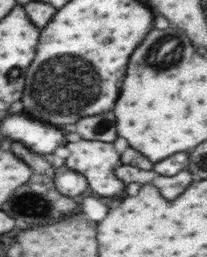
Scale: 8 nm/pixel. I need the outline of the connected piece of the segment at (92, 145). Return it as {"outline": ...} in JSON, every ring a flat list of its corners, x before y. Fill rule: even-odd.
{"outline":[[76,141,66,143,70,155,66,167,82,173,88,187,102,197,116,197,122,193,124,183,114,177,114,169,120,167,120,157,112,143,102,141]]}

